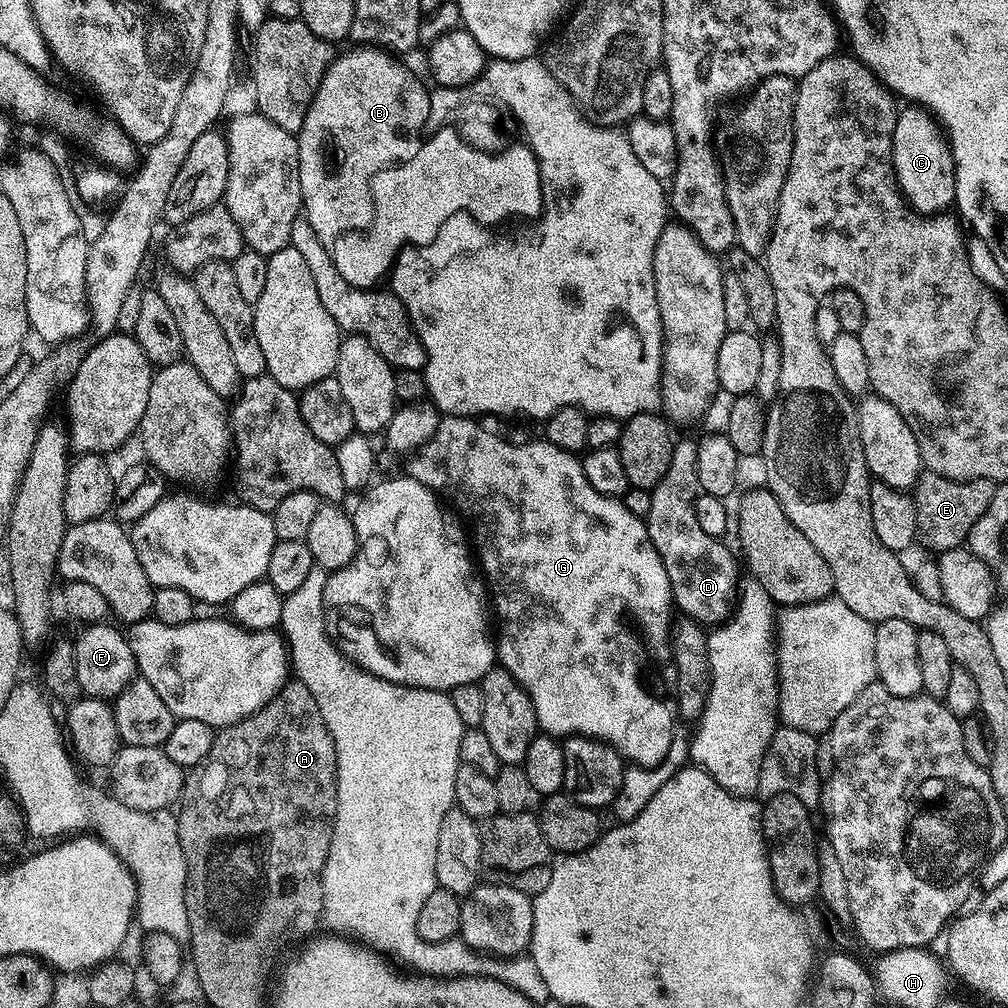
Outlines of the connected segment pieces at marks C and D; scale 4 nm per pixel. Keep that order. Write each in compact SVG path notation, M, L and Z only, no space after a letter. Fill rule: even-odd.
M904 107L896 113L896 125L892 135L892 168L896 171L896 182L900 186L900 193L921 214L934 214L951 209L956 199L956 159L952 156L952 146L948 142L945 129L927 108Z
M677 439L675 441L674 447L672 449L672 457L670 458L670 467L668 467L668 469L666 470L666 474L662 474L662 482L658 482L656 484L655 488L651 489L652 497L650 498L650 514L646 518L646 523L648 526L648 533L650 534L650 542L654 542L654 550L658 550L658 558L662 558L662 566L666 566L666 578L670 578L670 586L672 587L672 603L673 603L673 605L675 605L675 607L677 609L679 609L679 611L681 608L681 610L684 611L683 615L685 617L687 617L687 619L694 620L694 621L696 621L697 624L699 624L701 626L719 626L719 625L723 624L724 621L727 620L729 616L732 615L732 613L733 613L733 611L738 603L738 585L741 583L741 580L740 580L741 565L738 563L738 560L737 560L738 565L736 565L736 560L734 557L732 557L731 550L728 549L726 545L724 545L725 541L723 539L711 536L710 534L706 534L705 532L703 532L703 530L698 527L698 518L694 518L694 502L696 501L697 496L699 496L701 493L700 483L698 482L698 450L696 449L696 445L697 445L697 441L695 439L693 439L693 440Z

